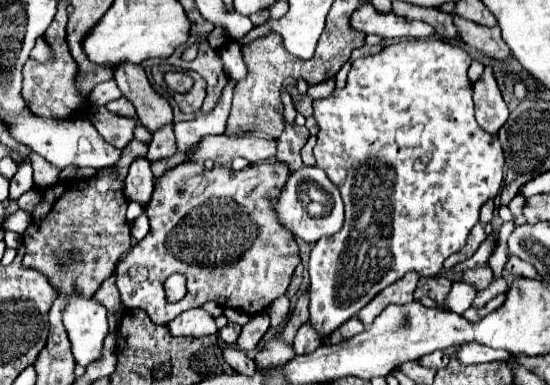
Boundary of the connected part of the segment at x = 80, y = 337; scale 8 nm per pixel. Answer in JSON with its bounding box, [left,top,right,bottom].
[63,288,107,366]

